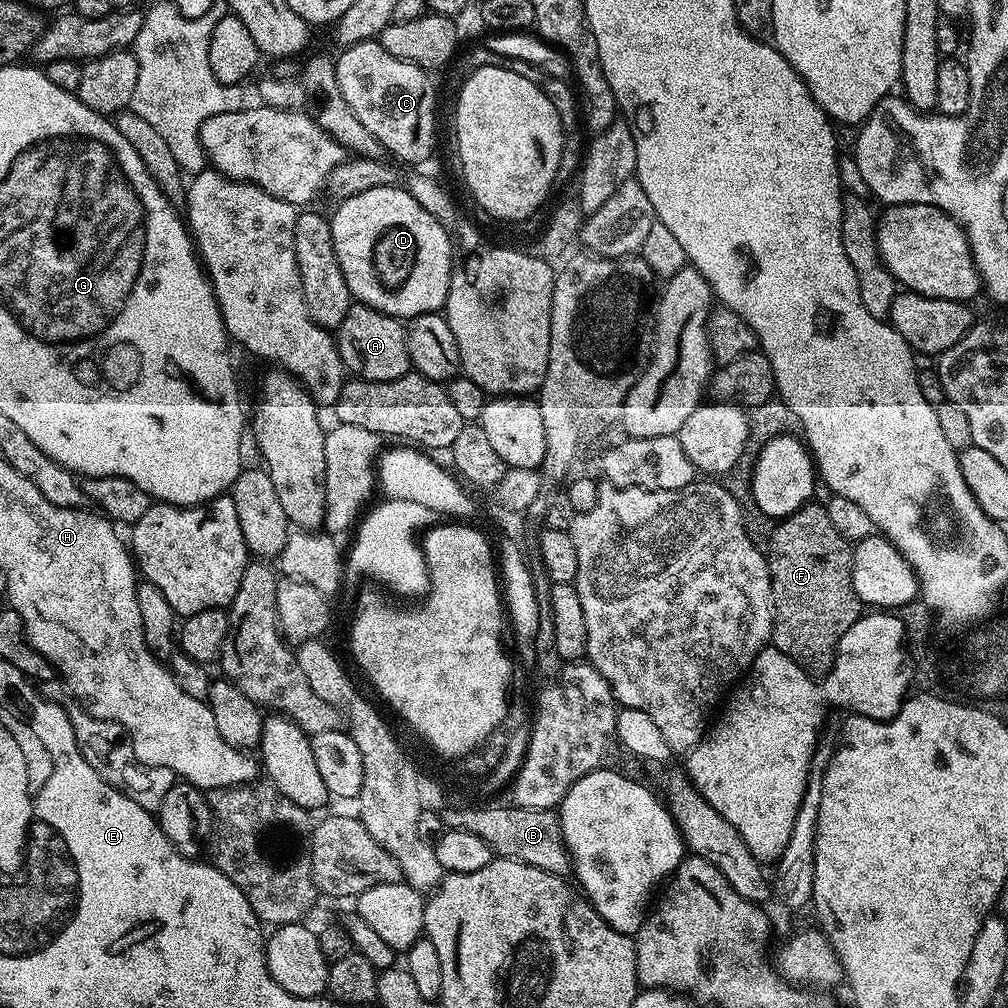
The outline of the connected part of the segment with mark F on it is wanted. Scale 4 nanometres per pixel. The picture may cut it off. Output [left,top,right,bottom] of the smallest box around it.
[766,502,862,678]

